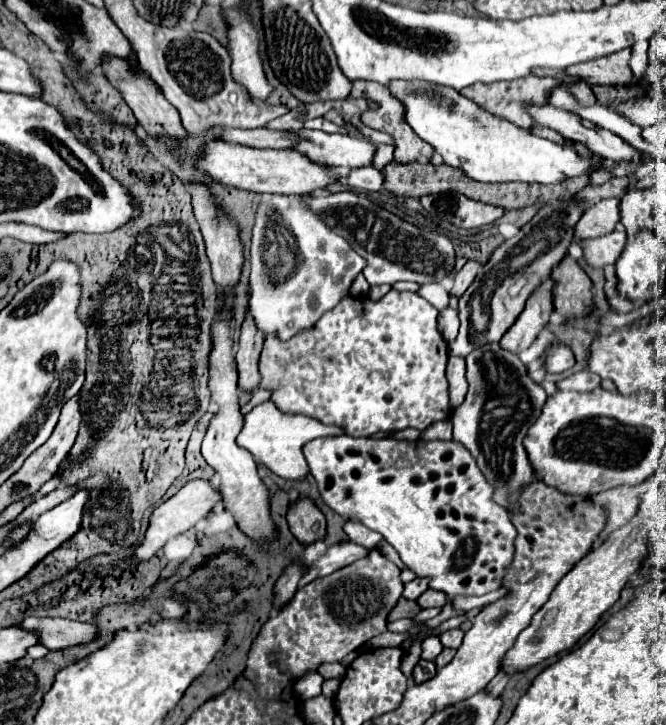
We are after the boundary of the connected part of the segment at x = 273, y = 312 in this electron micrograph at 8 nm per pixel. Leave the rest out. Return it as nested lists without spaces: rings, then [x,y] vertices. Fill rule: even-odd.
[[[263,196],[261,206],[257,210],[257,220],[253,226],[253,238],[251,238],[251,302],[249,312],[255,318],[257,328],[261,328],[265,334],[275,332],[281,340],[287,340],[295,334],[299,334],[305,328],[311,328],[323,312],[331,310],[347,292],[355,276],[363,270],[365,260],[343,240],[339,234],[335,234],[331,228],[323,224],[311,210],[307,210],[301,200],[291,200],[289,196],[271,196],[267,200]],[[271,210],[285,210],[285,228],[295,238],[297,252],[301,254],[301,262],[295,266],[295,270],[283,280],[273,282],[267,274],[269,266],[263,258],[265,254],[265,228],[269,222]]]

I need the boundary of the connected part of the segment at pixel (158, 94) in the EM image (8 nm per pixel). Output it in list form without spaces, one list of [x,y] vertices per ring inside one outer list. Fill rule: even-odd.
[[[133,50],[127,58],[103,56],[101,72],[121,92],[123,100],[129,104],[129,108],[133,110],[137,122],[147,130],[147,134],[151,134],[151,136],[161,136],[163,134],[163,136],[173,136],[173,138],[183,138],[185,136],[185,130],[181,126],[177,108],[165,100],[163,92],[155,86],[155,82],[139,68],[139,62],[137,62]]]

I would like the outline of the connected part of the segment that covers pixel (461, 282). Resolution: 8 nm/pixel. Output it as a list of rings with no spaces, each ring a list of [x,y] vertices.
[[[469,260],[469,262],[457,272],[455,284],[453,284],[453,288],[451,288],[449,294],[455,296],[455,298],[459,298],[459,296],[473,284],[473,280],[475,280],[475,276],[477,276],[477,268],[479,268],[479,262]]]

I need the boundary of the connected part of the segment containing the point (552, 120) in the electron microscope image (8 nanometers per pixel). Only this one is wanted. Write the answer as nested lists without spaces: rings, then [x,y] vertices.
[[[551,104],[533,106],[533,108],[529,108],[529,112],[537,126],[555,128],[565,138],[583,142],[587,148],[591,148],[591,152],[595,152],[601,158],[609,158],[615,162],[645,160],[645,154],[639,152],[637,148],[633,148],[631,144],[627,144],[623,138],[619,138],[617,134],[613,134],[609,130],[599,128],[597,124],[593,124],[589,120],[583,120],[581,116],[577,116],[573,112],[559,110]]]

